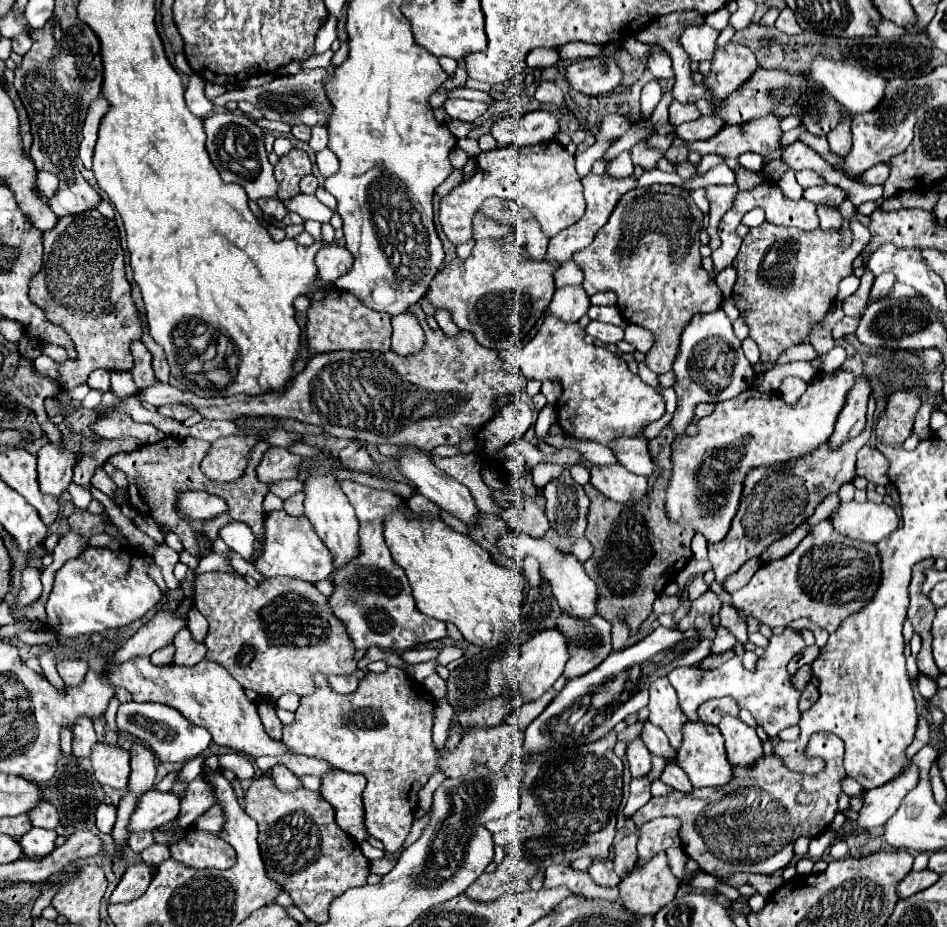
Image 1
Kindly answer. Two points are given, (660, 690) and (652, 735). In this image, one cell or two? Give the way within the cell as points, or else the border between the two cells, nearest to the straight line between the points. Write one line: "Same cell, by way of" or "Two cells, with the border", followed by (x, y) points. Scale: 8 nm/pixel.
Two cells, with the border (648, 721), (659, 726), (664, 731), (672, 748), (677, 751)

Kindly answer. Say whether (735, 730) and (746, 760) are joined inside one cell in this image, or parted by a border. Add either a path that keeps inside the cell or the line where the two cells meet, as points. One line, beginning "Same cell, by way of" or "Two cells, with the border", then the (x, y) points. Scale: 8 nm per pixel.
Same cell, by way of (739, 744)

